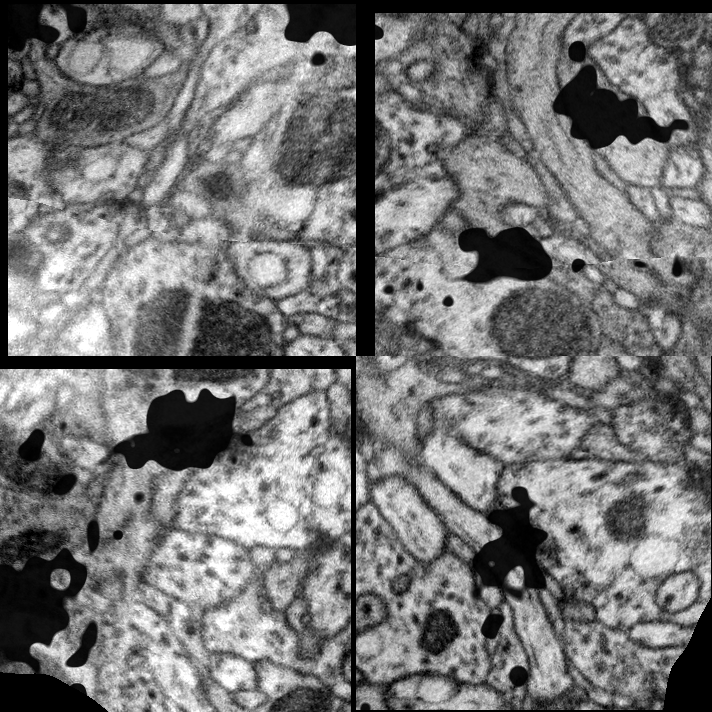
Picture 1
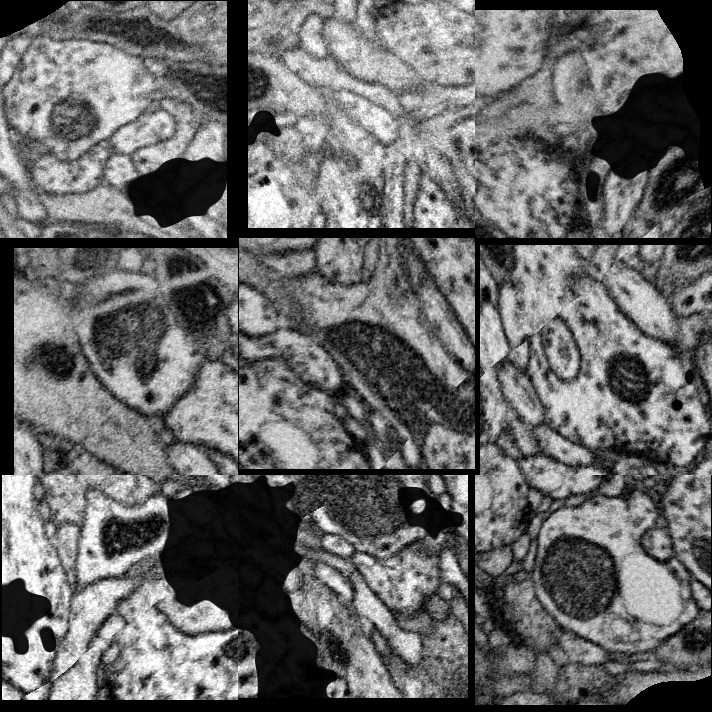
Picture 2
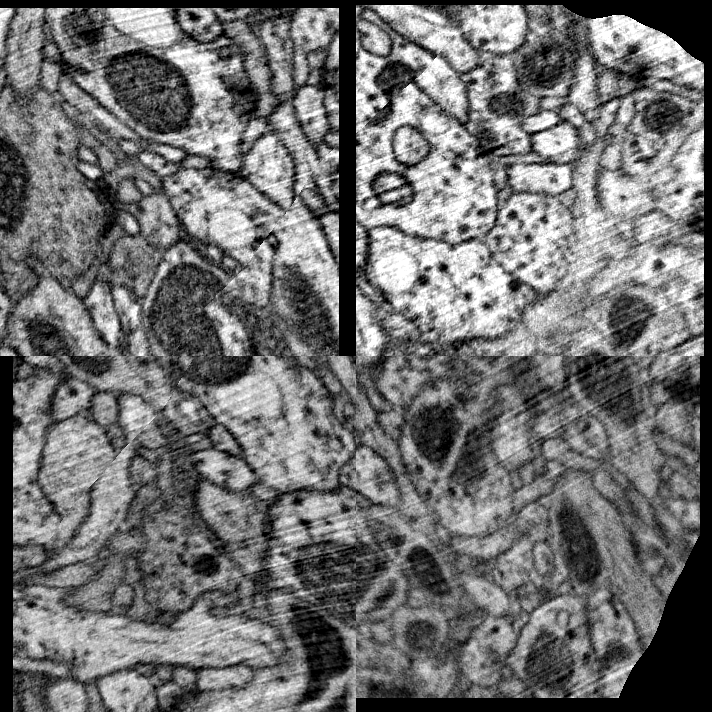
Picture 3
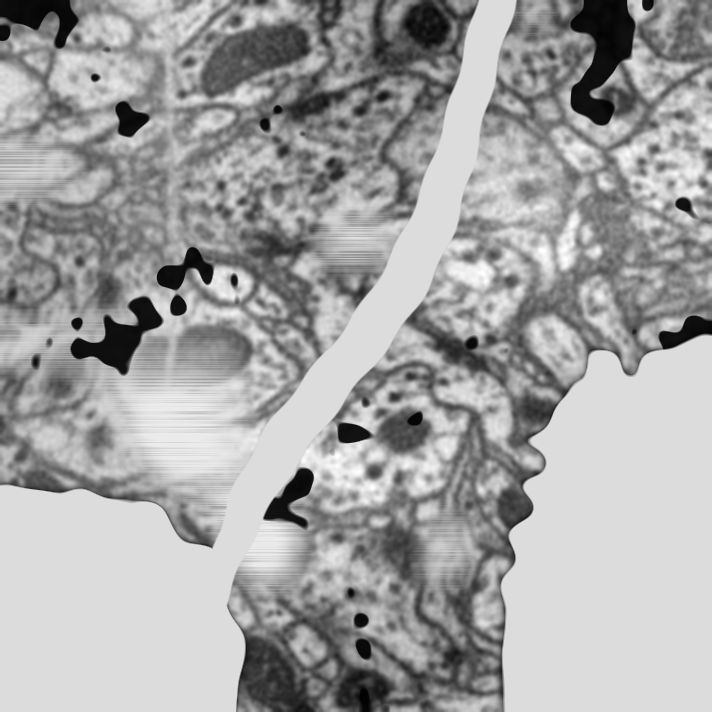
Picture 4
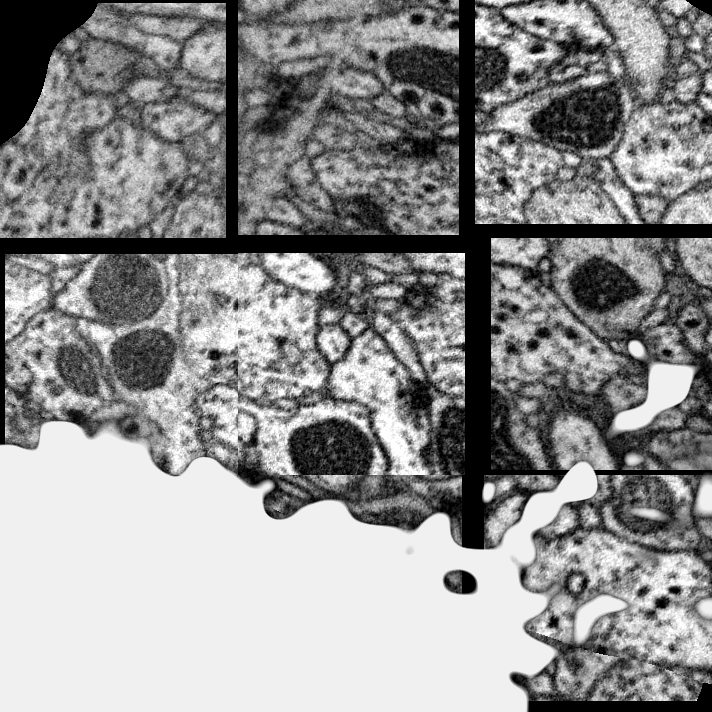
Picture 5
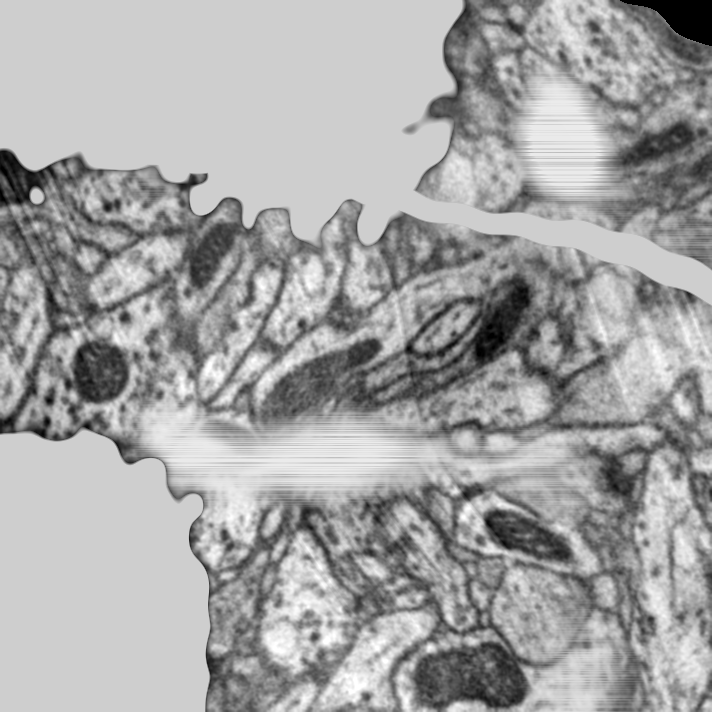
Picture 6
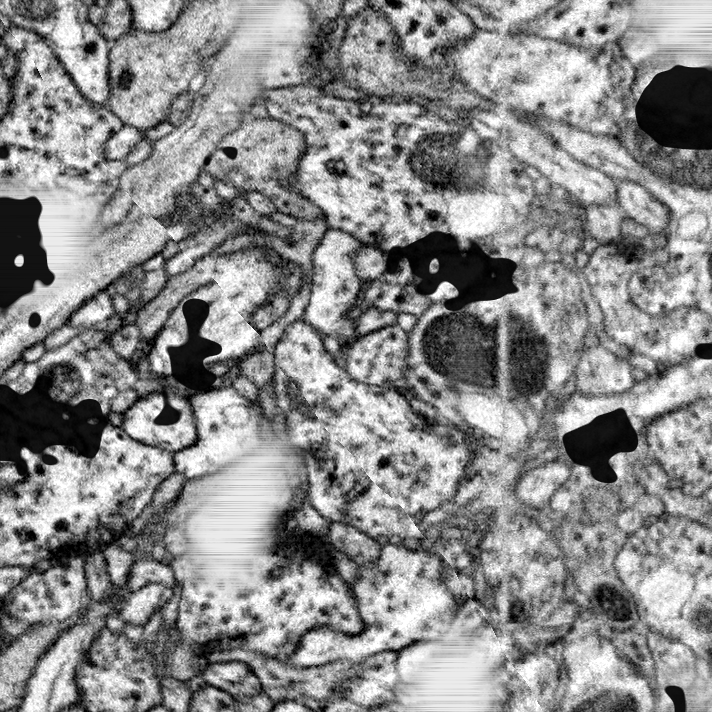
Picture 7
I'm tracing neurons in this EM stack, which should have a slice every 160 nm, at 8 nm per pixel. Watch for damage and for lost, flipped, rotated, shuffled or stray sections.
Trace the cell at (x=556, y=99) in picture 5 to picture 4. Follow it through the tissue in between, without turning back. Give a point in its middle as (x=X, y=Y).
(x=416, y=24)

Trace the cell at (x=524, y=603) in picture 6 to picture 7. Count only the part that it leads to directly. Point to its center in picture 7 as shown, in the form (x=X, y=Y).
(x=147, y=70)

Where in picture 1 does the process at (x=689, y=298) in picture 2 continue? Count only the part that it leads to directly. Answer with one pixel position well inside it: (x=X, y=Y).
(x=299, y=711)

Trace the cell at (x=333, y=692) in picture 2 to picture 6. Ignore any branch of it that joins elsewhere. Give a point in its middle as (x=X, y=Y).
(x=360, y=679)

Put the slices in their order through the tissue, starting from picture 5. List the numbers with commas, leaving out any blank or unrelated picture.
5, 4, 7, 1, 3, 2, 6

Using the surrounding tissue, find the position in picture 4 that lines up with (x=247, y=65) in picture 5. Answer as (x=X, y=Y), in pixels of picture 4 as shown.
(x=100, y=150)

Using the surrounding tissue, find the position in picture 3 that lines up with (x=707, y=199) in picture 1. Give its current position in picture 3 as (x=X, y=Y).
(x=40, y=377)

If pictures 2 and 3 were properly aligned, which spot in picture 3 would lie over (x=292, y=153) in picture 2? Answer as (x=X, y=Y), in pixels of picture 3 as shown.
(x=503, y=458)

